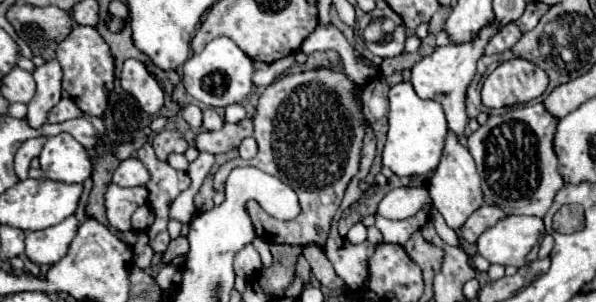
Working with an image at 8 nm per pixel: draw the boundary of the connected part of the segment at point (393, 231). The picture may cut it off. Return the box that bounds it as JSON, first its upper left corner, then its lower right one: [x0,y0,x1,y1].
[376,209,430,245]

